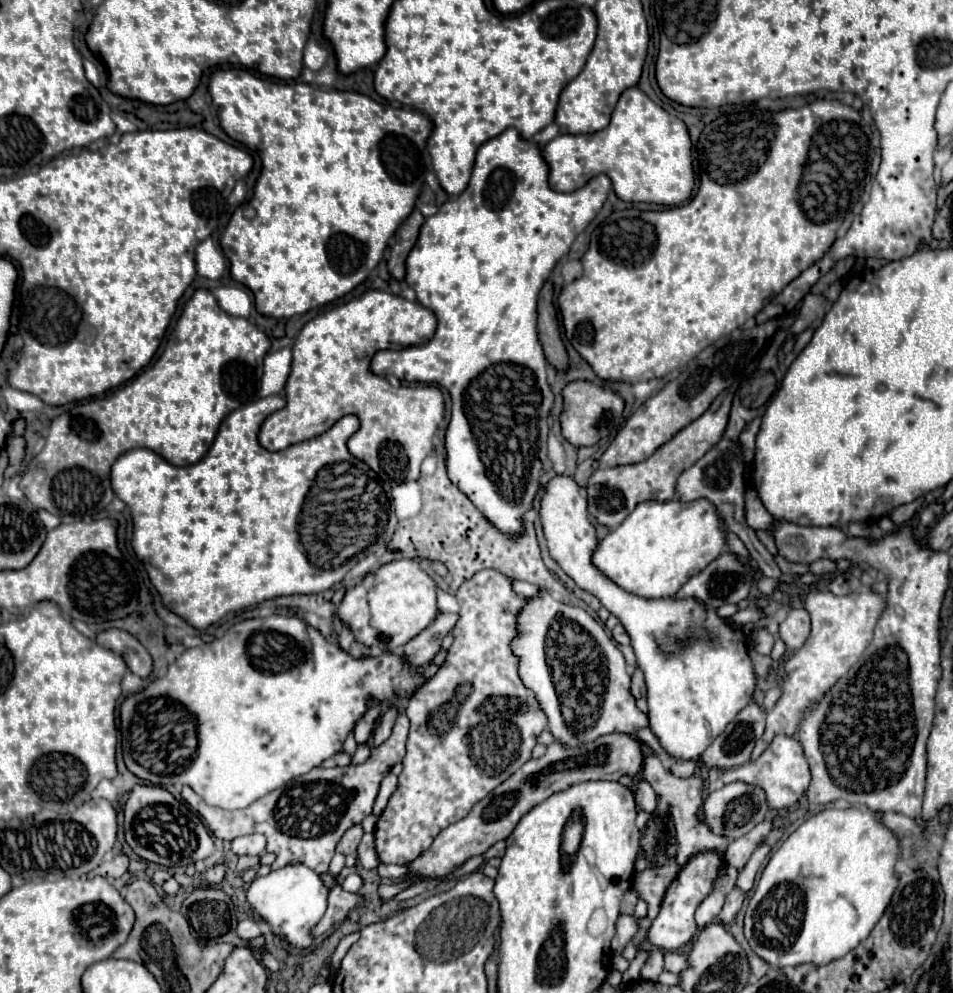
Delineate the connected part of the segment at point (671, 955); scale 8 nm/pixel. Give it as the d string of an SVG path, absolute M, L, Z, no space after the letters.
M666 951L664 953L664 969L672 971L672 973L680 973L688 967L686 955L684 953L676 953L676 951Z

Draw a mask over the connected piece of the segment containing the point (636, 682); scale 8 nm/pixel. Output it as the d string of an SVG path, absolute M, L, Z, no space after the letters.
M636 669L636 673L632 675L632 695L636 699L646 697L646 685L644 685L644 675L640 669Z

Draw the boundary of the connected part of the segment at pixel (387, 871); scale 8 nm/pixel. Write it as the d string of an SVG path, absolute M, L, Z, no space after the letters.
M380 863L376 867L376 871L378 871L378 875L382 879L398 879L408 871L408 865L386 865L386 863Z

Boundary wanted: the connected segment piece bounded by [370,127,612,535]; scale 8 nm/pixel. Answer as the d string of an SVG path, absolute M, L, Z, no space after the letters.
M508 127L504 133L500 133L498 137L486 141L478 153L476 153L476 163L474 163L474 171L472 171L472 179L468 183L468 187L464 189L464 193L460 193L458 197L446 201L444 205L440 205L438 213L428 217L420 229L420 237L414 245L414 249L410 251L408 259L406 259L406 283L410 285L410 289L414 289L416 299L430 311L434 311L434 315L440 319L438 329L434 333L434 337L426 343L426 345L416 345L410 349L400 349L400 351L378 351L372 357L370 363L370 371L374 375L382 375L388 377L390 373L394 373L400 381L418 381L418 383L436 383L440 387L444 387L450 397L452 397L452 413L450 413L450 423L446 429L446 471L450 481L482 511L482 515L496 525L500 531L508 533L508 535L516 535L522 531L522 511L528 509L528 505L532 503L538 487L540 487L540 475L544 469L544 463L548 461L548 453L546 453L546 439L548 439L548 413L554 401L554 395L550 391L550 385L546 381L546 357L542 351L542 345L538 341L538 333L536 333L536 299L538 293L544 285L544 281L548 279L548 275L552 273L554 265L568 255L570 245L574 243L574 239L588 227L588 223L596 217L596 213L602 209L608 191L610 191L612 183L608 181L606 175L598 175L594 177L590 183L586 183L582 189L576 189L572 193L558 193L552 191L548 187L548 165L540 155L540 147L524 141L520 137L520 133L514 127Z

